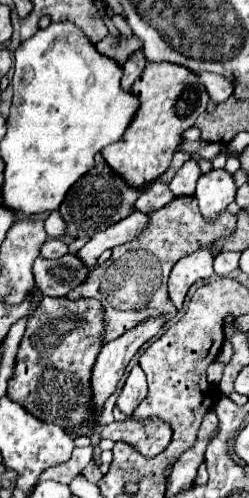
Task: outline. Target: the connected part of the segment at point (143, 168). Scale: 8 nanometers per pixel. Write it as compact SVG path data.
M168 61L148 63L142 77L134 81L132 91L140 97L140 109L122 139L104 147L102 155L132 187L142 187L168 169L174 151L182 143L182 131L192 127L196 117L206 111L210 97L194 71Z

